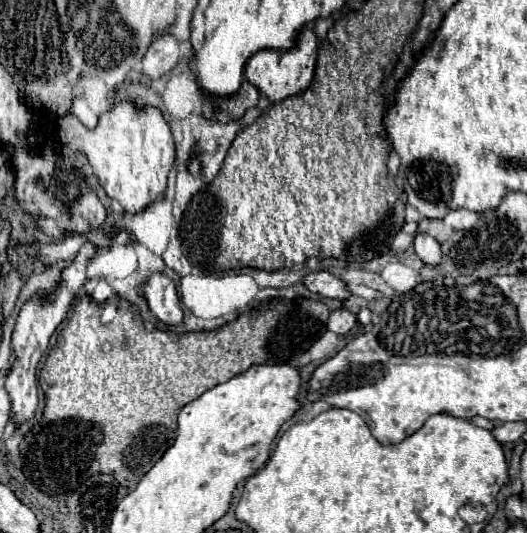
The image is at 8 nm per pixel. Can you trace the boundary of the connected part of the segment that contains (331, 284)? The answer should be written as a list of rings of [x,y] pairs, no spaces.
[[[316,271],[316,273],[306,273],[302,283],[312,291],[322,297],[332,297],[332,299],[346,299],[346,283],[338,277],[334,277],[328,271]]]

